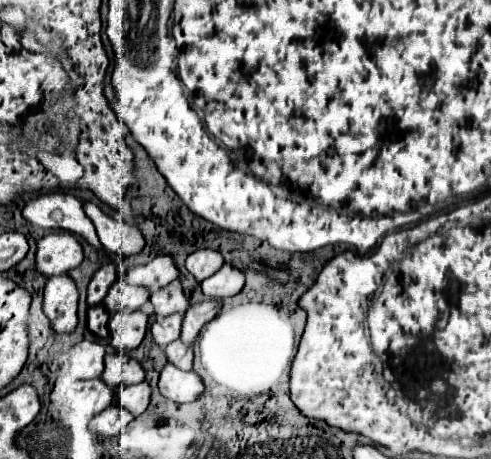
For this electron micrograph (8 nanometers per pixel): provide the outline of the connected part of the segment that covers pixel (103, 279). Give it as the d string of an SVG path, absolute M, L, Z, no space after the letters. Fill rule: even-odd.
M114 264L102 266L90 280L88 284L88 306L96 306L104 300L108 288L118 280L118 272Z

